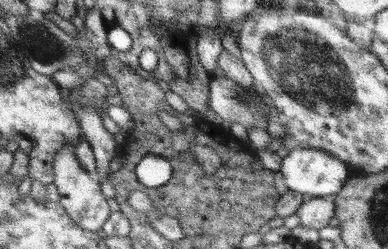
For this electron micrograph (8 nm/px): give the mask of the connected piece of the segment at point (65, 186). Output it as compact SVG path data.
M65 145L54 156L53 170L55 173L54 185L60 194L60 203L63 203L67 214L76 224L88 231L102 231L105 221L112 215L112 198L104 195L102 183L92 171L87 171L76 157L74 145Z

